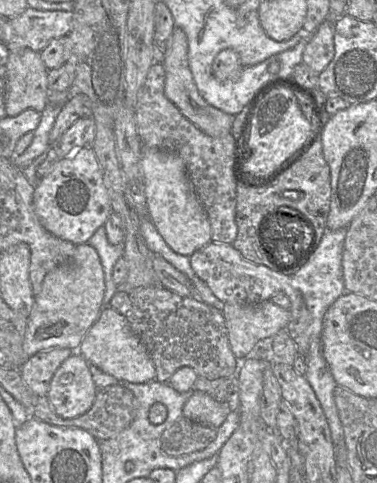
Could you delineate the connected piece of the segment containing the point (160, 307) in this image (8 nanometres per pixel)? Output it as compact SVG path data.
M139 287L130 292L116 291L111 307L127 318L131 329L146 347L156 370L156 380L168 382L183 366L191 367L198 377L207 379L230 377L237 373L240 364L230 348L224 316L221 310L201 299L180 296L165 287Z

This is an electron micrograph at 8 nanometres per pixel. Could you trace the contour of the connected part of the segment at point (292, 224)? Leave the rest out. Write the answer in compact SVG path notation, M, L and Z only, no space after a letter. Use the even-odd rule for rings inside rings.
M276 210L265 216L262 222L268 254L275 255L280 263L293 265L307 252L311 253L315 240L313 229L302 216Z

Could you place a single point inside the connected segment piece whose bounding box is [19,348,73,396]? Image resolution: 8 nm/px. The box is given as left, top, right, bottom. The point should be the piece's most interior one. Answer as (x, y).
(38, 370)

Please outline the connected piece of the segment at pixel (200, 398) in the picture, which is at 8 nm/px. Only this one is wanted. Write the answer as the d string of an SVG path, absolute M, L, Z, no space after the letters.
M194 391L183 406L184 417L216 430L223 424L230 412L226 402L218 402L201 391Z

